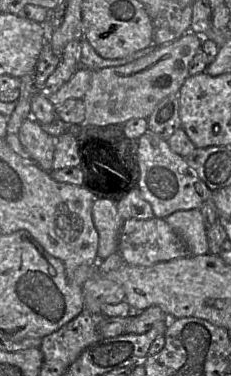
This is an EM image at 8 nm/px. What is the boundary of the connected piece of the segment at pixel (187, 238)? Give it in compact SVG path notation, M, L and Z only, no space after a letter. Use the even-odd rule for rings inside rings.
M199 209L176 211L164 219L183 240L189 255L209 253L206 228Z

